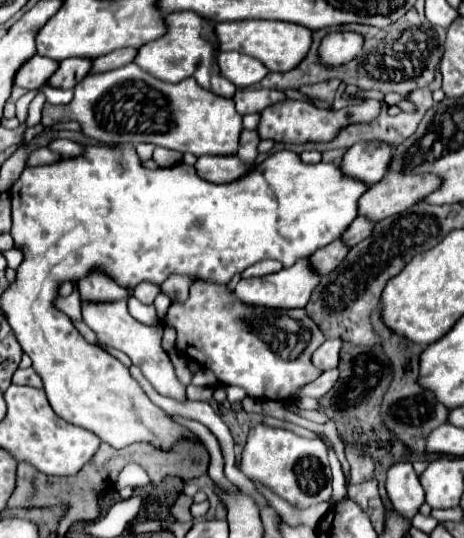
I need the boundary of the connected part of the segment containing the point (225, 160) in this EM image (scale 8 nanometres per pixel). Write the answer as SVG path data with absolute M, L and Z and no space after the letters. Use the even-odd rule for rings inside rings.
M199 156L195 170L209 182L227 184L243 176L247 172L247 164L243 164L237 156Z

